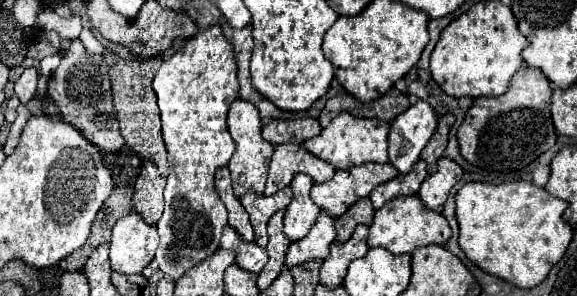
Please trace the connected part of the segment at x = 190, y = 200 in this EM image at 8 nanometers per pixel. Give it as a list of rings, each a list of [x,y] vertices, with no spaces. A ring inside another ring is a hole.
[[[218,24],[200,30],[194,38],[190,38],[172,58],[164,60],[158,74],[154,76],[154,92],[158,96],[158,108],[162,116],[162,136],[168,148],[168,164],[170,174],[164,188],[164,214],[158,220],[160,244],[156,248],[156,262],[162,274],[172,280],[178,280],[186,270],[214,254],[220,246],[222,230],[228,222],[228,212],[220,202],[220,196],[214,188],[214,172],[218,166],[224,166],[234,154],[234,140],[226,128],[226,114],[230,104],[238,98],[238,80],[236,80],[236,54],[234,46],[224,38],[222,28]]]

